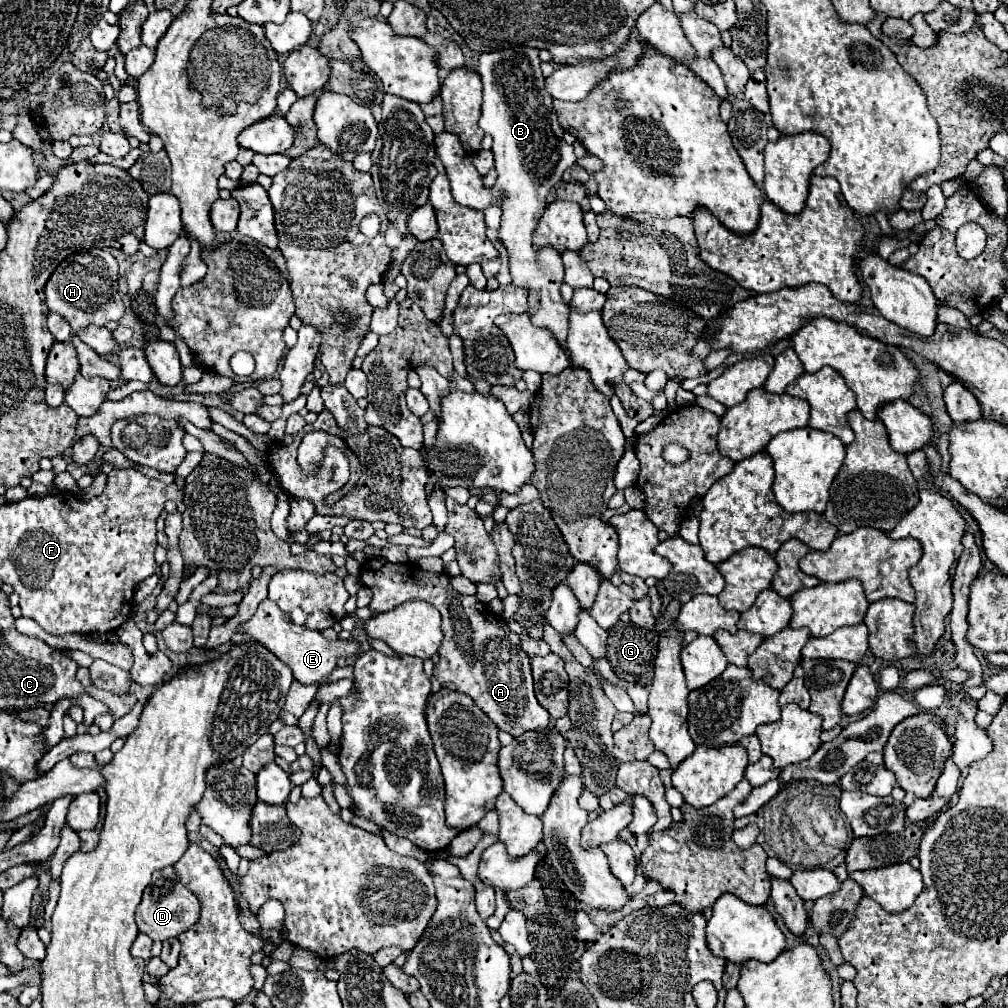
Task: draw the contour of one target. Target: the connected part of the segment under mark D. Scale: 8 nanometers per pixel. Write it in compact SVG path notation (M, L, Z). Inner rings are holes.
M166 866L154 872L150 886L144 890L142 902L136 908L136 924L138 930L148 934L152 940L168 940L168 938L176 938L182 932L190 930L200 918L200 902L198 898L180 882L174 866ZM154 884L166 884L166 896L154 886Z

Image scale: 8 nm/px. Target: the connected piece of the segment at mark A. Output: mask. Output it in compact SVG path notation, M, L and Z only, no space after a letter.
M374 558L362 572L362 582L374 596L368 608L376 614L396 608L408 600L424 600L432 604L442 616L442 644L438 648L440 662L434 664L434 676L442 688L462 692L478 704L498 730L518 738L524 732L540 732L548 728L550 714L542 708L534 696L530 658L520 648L516 634L490 612L490 608L478 602L474 596L464 596L450 588L446 574L432 574L420 570L416 564L392 564L384 558Z

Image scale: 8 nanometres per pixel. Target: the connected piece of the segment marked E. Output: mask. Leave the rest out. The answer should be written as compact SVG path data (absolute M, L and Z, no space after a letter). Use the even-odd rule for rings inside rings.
M264 600L262 604L258 604L258 610L250 616L250 620L240 624L238 632L248 634L254 642L262 644L278 660L288 664L292 668L294 680L300 684L324 684L326 678L330 676L330 672L336 668L336 660L340 656L348 658L348 656L356 656L360 652L358 642L350 642L350 640L332 642L332 640L326 640L320 632L294 624L272 600Z

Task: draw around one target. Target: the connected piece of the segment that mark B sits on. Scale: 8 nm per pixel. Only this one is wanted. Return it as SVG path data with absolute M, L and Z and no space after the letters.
M516 46L516 48L508 48L508 50L500 50L500 52L482 54L480 64L478 64L478 74L482 78L482 92L484 92L482 116L480 116L478 126L494 138L492 152L494 152L498 178L496 178L496 184L492 186L492 196L498 198L502 204L502 224L498 230L498 240L502 240L504 248L508 250L512 284L528 290L530 308L526 312L530 314L532 324L538 328L550 330L552 336L558 340L558 344L564 350L568 350L566 336L568 336L570 308L560 296L560 286L562 286L562 278L564 278L562 258L558 256L558 252L554 252L554 248L546 248L546 252L542 252L542 256L534 256L532 236L534 236L534 228L546 208L546 196L560 184L562 174L570 166L574 166L576 156L574 156L572 146L566 144L562 138L564 130L558 124L558 116L556 116L554 104L552 104L554 98L544 88L544 76L540 72L540 58L538 58L536 48Z

